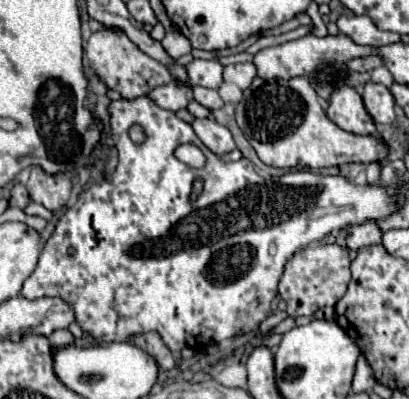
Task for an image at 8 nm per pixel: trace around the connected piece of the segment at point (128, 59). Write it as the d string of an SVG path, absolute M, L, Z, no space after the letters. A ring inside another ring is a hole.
M102 28L94 32L86 44L86 56L90 60L90 66L100 74L100 78L108 84L110 90L116 90L122 94L122 98L136 98L142 94L148 94L156 86L168 84L172 80L170 70L160 64L158 60L144 54L130 38L120 30Z

